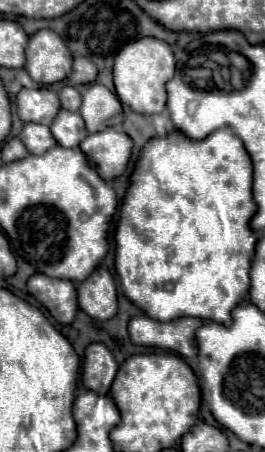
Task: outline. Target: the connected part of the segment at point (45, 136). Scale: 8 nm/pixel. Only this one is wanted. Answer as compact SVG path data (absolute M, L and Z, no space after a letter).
M26 123L20 133L20 139L22 139L22 143L26 143L26 149L32 155L42 155L50 147L56 145L56 139L52 137L50 127L40 125L40 123Z

